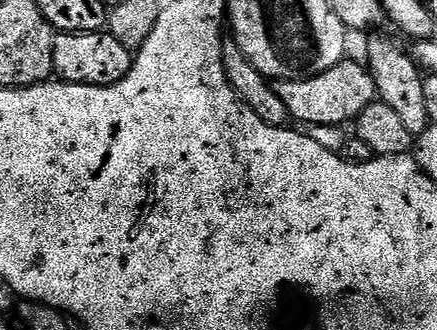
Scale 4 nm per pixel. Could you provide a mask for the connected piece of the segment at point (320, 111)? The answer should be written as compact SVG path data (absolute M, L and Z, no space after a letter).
M351 58L342 59L330 70L305 80L279 81L275 89L293 121L314 122L318 126L351 125L366 106L378 100L375 80L368 68L363 63L355 64Z

